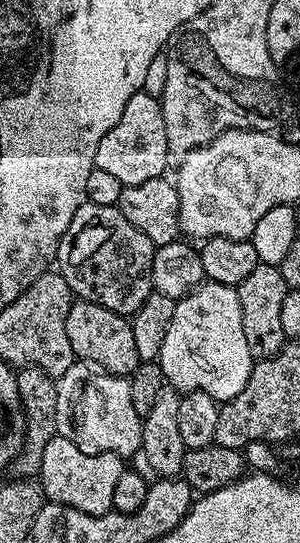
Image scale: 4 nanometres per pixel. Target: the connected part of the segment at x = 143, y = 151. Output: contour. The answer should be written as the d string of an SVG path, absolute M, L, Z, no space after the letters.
M137 93L128 99L116 127L100 139L100 147L96 147L94 167L100 171L108 171L115 179L120 179L122 186L148 183L148 179L156 179L167 171L166 161L171 160L168 151L168 131L164 127L164 111L159 98L147 93Z

